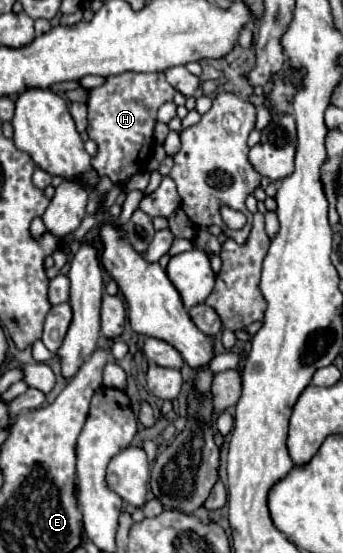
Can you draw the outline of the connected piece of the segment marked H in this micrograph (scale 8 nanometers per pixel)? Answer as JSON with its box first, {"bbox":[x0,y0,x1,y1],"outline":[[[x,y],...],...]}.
{"bbox":[89,73,175,185],"outline":[[[121,73],[107,77],[107,83],[89,91],[89,139],[97,143],[97,155],[91,165],[99,177],[109,177],[115,185],[143,171],[153,145],[157,109],[171,101],[175,89],[167,85],[163,73]]]}

